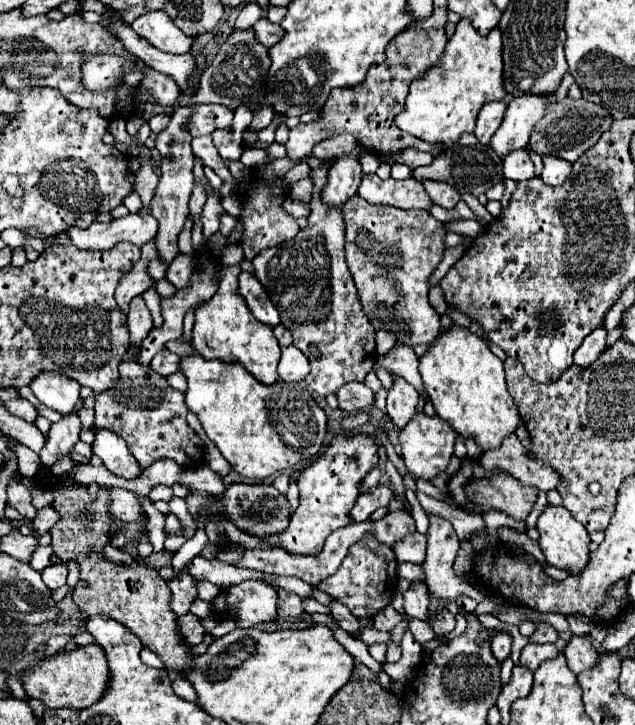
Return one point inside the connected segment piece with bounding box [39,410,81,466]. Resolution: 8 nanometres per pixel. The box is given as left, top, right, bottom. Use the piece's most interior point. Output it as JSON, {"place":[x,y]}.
{"place":[63,434]}

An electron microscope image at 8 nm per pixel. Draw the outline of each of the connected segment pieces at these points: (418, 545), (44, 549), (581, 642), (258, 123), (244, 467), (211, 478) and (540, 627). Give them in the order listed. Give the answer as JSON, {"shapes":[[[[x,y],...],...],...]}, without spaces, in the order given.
{"shapes":[[[[419,532],[407,534],[405,538],[401,538],[393,544],[393,552],[397,556],[397,562],[423,564],[425,562],[425,548],[427,548],[427,538]]],[[[39,546],[35,552],[33,552],[33,560],[29,558],[29,564],[35,568],[35,570],[43,570],[45,566],[49,566],[49,556],[51,556],[53,548],[51,546]]],[[[573,636],[567,642],[563,656],[567,658],[567,666],[573,674],[581,674],[581,672],[593,668],[599,660],[599,652],[591,644],[591,636]]],[[[269,106],[259,108],[259,110],[255,112],[255,118],[253,118],[253,122],[249,124],[249,128],[247,128],[247,130],[257,130],[257,132],[259,132],[261,128],[267,128],[267,126],[271,124],[273,116],[275,116],[273,108],[269,108]]],[[[199,354],[183,358],[181,372],[189,382],[185,392],[187,408],[199,416],[207,438],[237,474],[265,480],[275,472],[315,458],[323,448],[327,414],[301,384],[277,382],[265,386],[241,364],[205,360]]],[[[201,466],[201,468],[187,470],[187,488],[201,492],[201,494],[203,492],[205,494],[223,494],[225,484],[217,472],[213,472],[207,466]]],[[[537,624],[535,634],[529,638],[529,642],[533,642],[533,644],[547,644],[547,642],[555,642],[555,640],[557,640],[557,632],[549,624]]]]}

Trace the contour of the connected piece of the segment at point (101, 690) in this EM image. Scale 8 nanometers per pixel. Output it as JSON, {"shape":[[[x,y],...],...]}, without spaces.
{"shape":[[[89,644],[83,648],[73,648],[69,652],[61,652],[53,658],[43,660],[39,666],[27,670],[21,676],[21,684],[29,698],[37,698],[45,704],[45,708],[87,708],[95,704],[107,690],[109,668],[105,660],[105,652],[97,644]]]}

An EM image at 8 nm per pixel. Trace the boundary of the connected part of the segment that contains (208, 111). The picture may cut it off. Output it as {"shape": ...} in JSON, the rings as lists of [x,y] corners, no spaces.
{"shape":[[[195,104],[193,106],[193,118],[189,118],[187,130],[191,136],[203,136],[211,134],[213,130],[229,126],[233,120],[233,110],[221,104]]]}

